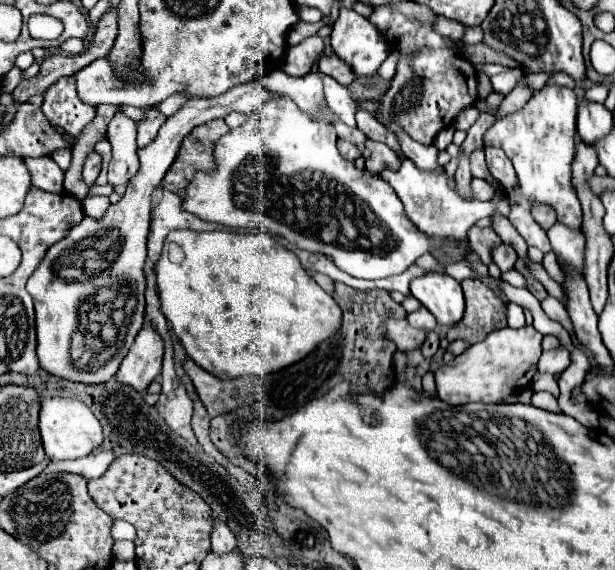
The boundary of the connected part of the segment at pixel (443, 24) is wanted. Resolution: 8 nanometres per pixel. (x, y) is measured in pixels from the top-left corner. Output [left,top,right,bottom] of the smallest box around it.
[433,16,465,42]

